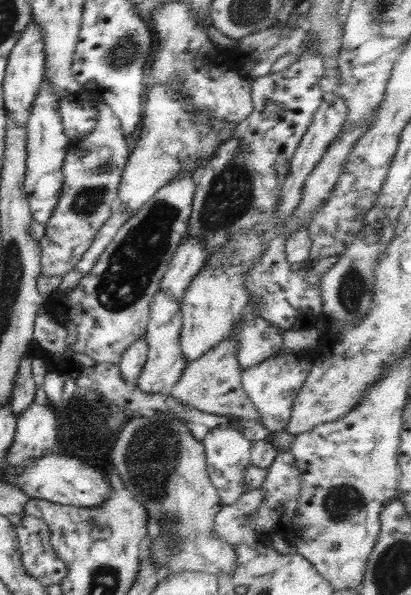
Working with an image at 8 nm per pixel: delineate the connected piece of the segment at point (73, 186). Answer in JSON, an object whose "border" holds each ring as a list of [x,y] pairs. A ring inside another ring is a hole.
{"border":[[[103,100],[96,105],[95,128],[85,137],[74,141],[63,161],[63,187],[59,195],[58,205],[53,210],[53,215],[46,223],[45,235],[40,239],[41,274],[39,277],[65,276],[71,269],[75,269],[81,261],[85,251],[89,249],[93,238],[111,215],[111,210],[119,204],[119,182],[121,174],[129,159],[129,147],[125,135],[122,133],[120,119]]]}

